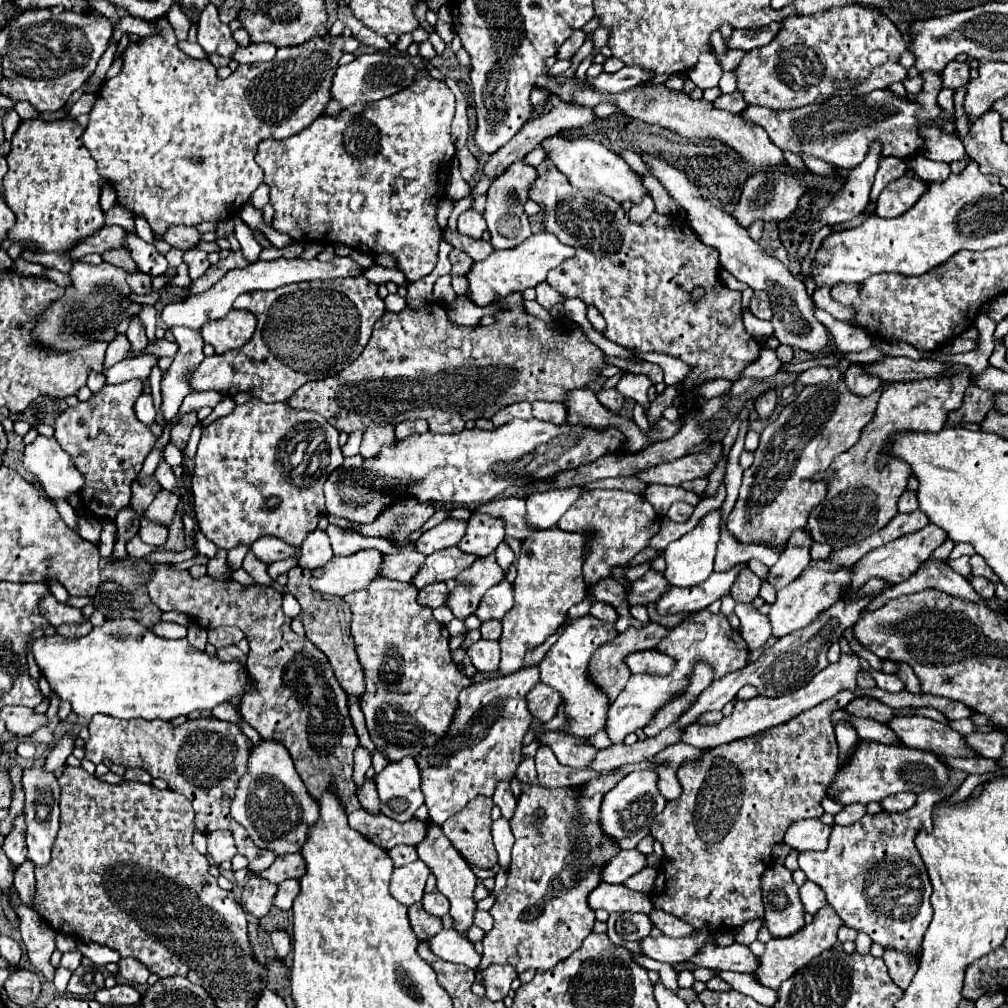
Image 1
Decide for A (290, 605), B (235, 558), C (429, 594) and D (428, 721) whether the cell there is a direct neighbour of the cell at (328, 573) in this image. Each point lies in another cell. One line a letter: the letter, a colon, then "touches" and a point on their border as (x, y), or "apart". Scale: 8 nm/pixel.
A: apart
B: apart
C: apart
D: touches (363, 588)

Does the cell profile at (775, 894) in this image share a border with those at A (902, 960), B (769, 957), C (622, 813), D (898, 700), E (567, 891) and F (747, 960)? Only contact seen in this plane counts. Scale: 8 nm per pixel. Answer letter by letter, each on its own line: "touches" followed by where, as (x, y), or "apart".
A: apart
B: touches (790, 935)
C: apart
D: touches (761, 891)
E: apart
F: apart

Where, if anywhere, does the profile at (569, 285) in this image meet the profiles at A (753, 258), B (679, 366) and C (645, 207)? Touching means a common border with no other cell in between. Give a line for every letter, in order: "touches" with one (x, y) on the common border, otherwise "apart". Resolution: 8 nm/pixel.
A: touches (703, 242)
B: touches (668, 355)
C: touches (638, 222)

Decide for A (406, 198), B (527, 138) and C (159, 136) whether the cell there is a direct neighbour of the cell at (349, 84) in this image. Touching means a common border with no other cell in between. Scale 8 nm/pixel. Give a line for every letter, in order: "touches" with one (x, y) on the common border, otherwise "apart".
A: touches (384, 97)
B: apart
C: touches (331, 82)

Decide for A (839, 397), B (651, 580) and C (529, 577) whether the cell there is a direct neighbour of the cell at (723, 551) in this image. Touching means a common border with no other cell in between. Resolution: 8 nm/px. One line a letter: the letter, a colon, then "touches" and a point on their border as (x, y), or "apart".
A: touches (746, 543)
B: apart
C: apart

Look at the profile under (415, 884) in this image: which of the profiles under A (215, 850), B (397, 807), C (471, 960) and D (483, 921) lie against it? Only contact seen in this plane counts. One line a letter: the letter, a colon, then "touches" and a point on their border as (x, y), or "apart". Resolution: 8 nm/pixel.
A: apart
B: apart
C: apart
D: apart

